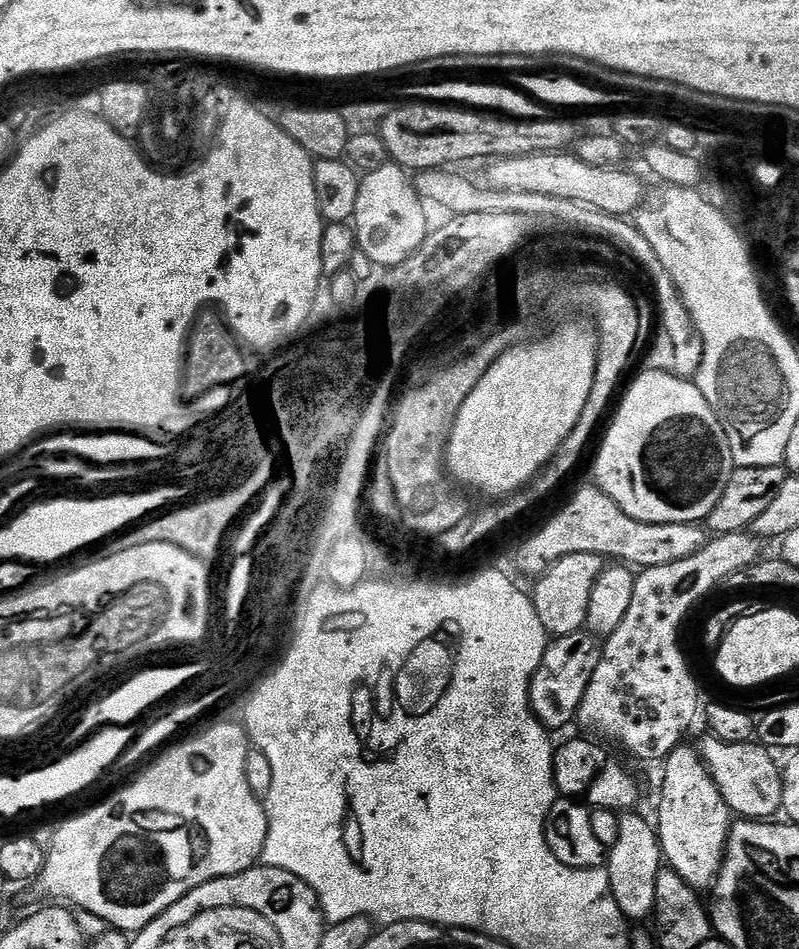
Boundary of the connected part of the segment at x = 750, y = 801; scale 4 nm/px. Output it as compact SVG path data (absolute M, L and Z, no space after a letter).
M705 735L705 740L698 744L698 751L704 757L704 764L708 767L708 773L714 778L718 790L723 794L724 801L729 809L740 818L772 818L775 812L781 811L783 802L783 778L781 776L781 765L777 762L771 751L759 742L747 744L731 744L720 740L716 736Z

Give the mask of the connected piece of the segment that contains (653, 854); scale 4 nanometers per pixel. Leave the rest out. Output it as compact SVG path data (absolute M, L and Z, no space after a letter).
M625 811L618 822L614 846L609 849L604 871L610 878L611 894L625 919L644 920L655 913L657 875L663 865L660 837L652 825L637 811Z

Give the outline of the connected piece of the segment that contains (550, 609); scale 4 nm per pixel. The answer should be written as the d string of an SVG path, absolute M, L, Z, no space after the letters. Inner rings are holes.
M593 552L569 553L568 556L554 561L537 579L540 581L537 582L536 592L533 591L531 597L538 610L538 618L542 618L542 626L549 637L574 634L587 625L590 594L594 590L594 582L605 567L605 557Z

